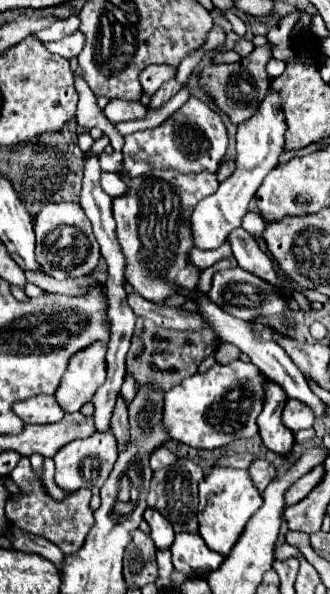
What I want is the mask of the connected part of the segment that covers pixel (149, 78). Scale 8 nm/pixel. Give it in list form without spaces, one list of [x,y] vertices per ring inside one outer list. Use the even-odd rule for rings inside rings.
[[[147,66],[143,72],[141,72],[141,86],[143,86],[143,92],[147,96],[153,96],[153,92],[167,80],[175,78],[175,68],[173,66]]]

